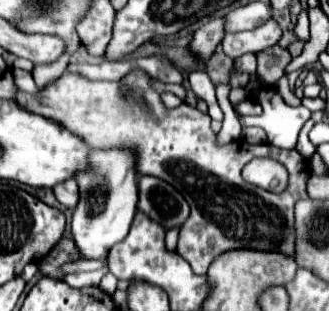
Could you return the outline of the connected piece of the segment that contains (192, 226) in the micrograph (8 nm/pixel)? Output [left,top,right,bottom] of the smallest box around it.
[17,67,309,275]

